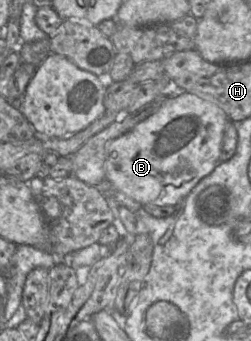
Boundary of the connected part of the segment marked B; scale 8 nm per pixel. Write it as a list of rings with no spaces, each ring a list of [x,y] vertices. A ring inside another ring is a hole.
[[[184,91],[170,96],[154,114],[108,143],[104,163],[106,182],[142,206],[176,206],[220,163],[224,131],[229,121],[220,106],[197,94]]]

